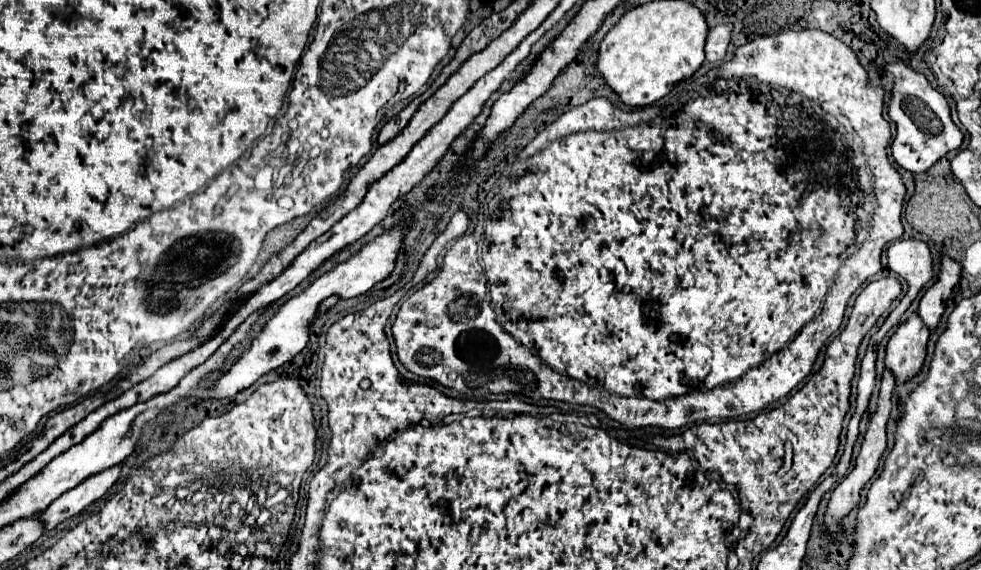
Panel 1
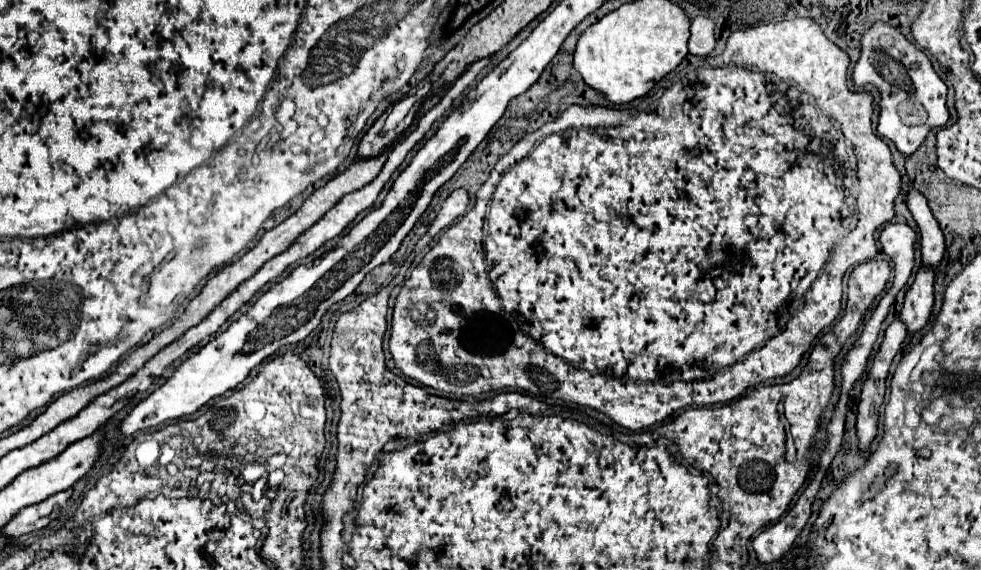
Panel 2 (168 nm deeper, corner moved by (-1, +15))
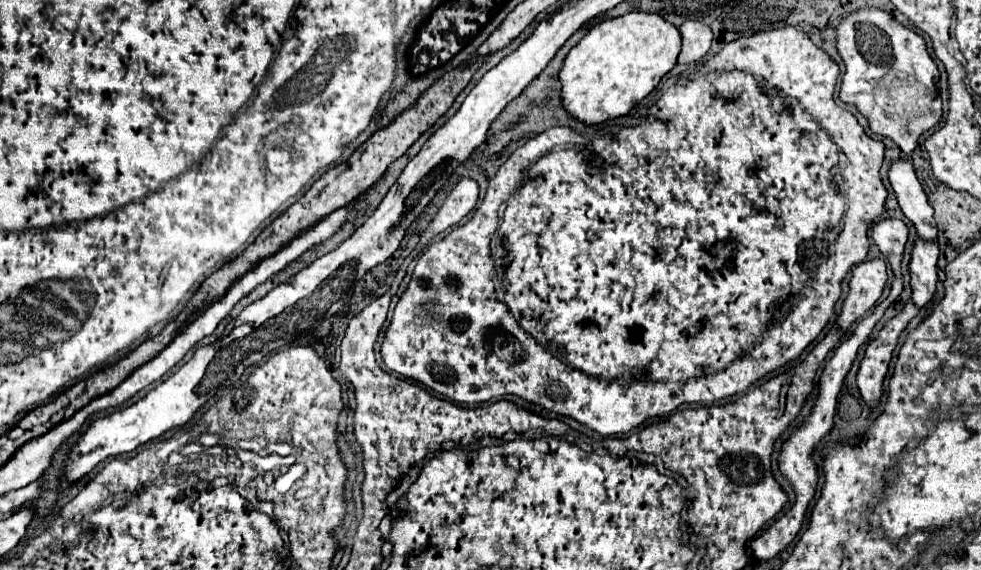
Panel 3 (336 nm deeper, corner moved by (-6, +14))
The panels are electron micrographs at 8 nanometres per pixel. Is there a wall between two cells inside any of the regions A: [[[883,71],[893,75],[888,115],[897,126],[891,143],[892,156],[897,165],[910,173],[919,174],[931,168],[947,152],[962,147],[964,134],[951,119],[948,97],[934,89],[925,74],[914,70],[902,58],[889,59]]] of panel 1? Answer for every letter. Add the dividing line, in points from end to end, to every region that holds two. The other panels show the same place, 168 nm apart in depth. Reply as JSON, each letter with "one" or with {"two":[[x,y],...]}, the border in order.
{"A":"one"}

